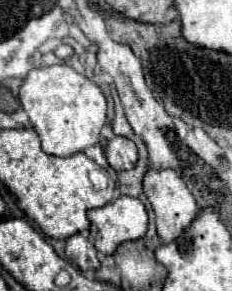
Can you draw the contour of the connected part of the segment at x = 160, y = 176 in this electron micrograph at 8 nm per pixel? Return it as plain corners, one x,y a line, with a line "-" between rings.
149,168
143,176
143,192
149,198
153,212
155,212
155,222
157,222
157,234
163,242
173,242
195,218
197,214
197,202
183,182
181,174
175,174
175,170
155,170

